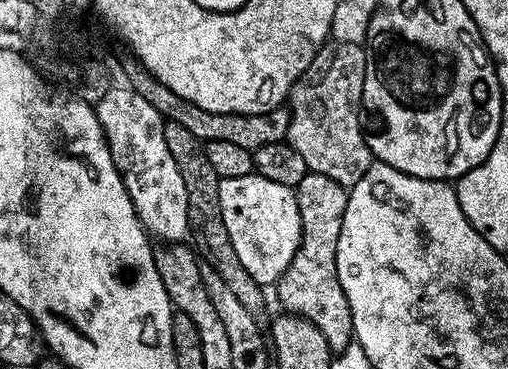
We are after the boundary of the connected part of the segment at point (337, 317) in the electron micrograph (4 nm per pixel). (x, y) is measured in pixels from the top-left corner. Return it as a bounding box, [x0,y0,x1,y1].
[276,173,354,352]

